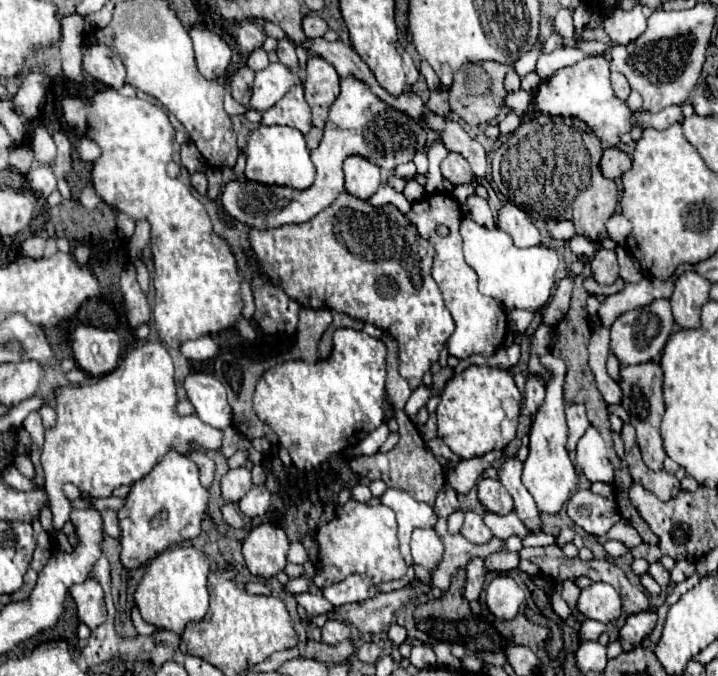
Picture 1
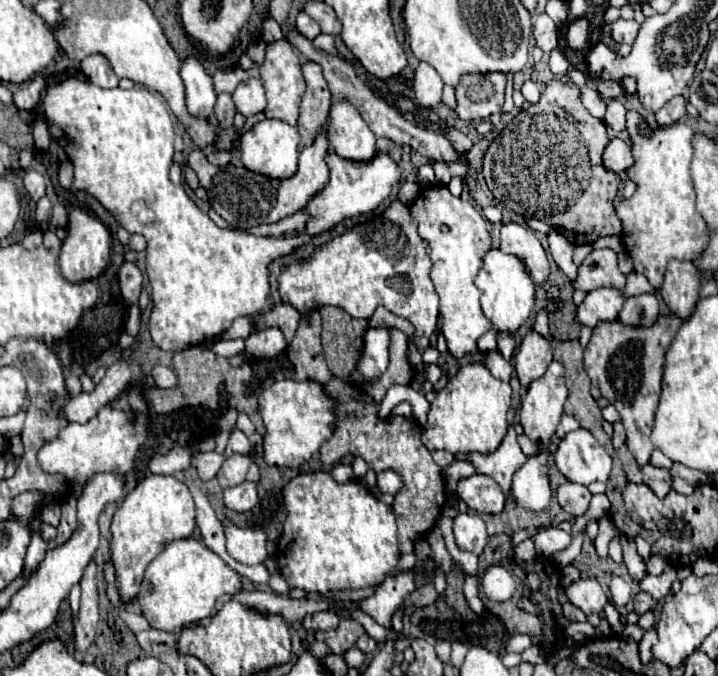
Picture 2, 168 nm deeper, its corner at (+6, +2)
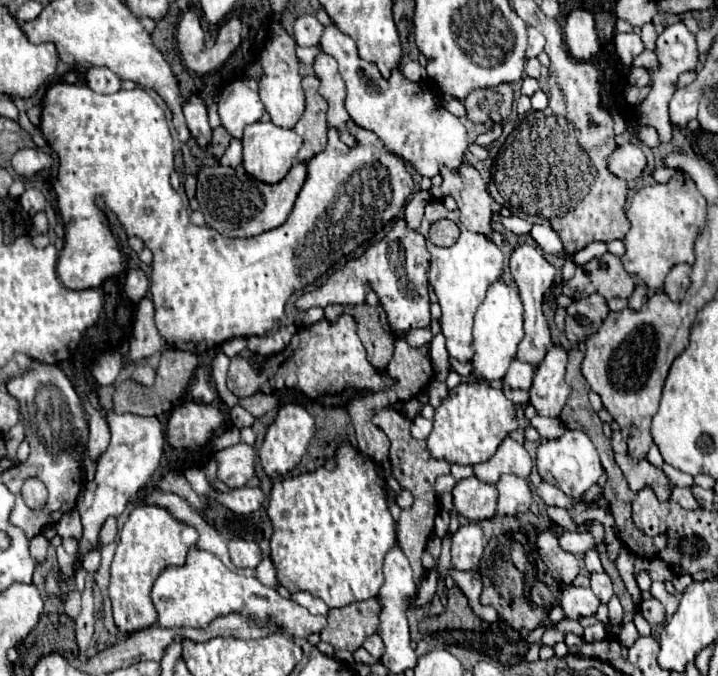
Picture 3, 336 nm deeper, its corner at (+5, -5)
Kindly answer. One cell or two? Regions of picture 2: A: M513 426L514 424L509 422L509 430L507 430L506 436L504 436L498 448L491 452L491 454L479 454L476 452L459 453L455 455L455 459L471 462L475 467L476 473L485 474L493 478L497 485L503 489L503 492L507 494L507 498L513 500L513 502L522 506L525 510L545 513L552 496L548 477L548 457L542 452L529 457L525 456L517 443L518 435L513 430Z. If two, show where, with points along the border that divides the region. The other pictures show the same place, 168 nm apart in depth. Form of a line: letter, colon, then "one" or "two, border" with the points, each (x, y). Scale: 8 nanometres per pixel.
A: two, border (528, 457), (512, 475), (508, 493)

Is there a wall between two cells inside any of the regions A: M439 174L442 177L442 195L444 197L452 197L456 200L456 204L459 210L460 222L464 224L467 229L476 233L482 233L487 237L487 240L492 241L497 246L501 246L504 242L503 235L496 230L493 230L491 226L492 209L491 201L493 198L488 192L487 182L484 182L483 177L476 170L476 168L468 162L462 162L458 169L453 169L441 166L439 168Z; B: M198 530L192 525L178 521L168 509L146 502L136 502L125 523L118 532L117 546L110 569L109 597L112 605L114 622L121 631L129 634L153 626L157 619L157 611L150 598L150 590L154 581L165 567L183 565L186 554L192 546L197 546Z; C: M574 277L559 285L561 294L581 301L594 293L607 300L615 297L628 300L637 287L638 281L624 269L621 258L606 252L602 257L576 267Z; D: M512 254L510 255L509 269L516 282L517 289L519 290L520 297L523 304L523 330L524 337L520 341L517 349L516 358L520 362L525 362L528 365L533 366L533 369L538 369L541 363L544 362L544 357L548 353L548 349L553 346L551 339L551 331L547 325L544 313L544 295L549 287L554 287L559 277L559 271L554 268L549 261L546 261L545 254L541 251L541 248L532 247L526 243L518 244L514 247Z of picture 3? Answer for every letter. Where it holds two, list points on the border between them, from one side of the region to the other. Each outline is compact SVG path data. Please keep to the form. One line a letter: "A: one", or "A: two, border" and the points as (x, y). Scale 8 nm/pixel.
A: one
B: one
C: one
D: one

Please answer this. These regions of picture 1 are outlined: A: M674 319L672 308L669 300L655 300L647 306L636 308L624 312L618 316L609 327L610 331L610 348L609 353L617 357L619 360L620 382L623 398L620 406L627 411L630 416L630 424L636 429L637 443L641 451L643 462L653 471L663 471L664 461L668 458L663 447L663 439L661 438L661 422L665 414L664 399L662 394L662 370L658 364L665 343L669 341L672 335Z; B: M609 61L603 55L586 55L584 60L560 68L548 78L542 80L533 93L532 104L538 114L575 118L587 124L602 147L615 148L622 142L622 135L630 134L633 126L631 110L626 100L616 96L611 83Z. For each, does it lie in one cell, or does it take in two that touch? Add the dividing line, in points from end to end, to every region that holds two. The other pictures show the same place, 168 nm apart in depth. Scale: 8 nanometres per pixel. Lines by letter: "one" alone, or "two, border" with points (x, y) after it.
A: two, border (657, 363), (652, 360), (620, 368)
B: one

